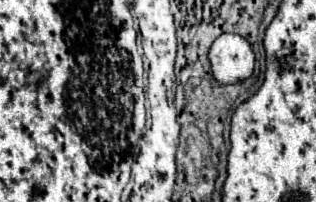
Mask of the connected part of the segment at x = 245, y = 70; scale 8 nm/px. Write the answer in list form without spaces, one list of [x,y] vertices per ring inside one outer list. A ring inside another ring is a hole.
[[[220,35],[210,47],[212,73],[218,83],[236,83],[252,75],[254,53],[250,43],[240,35]]]

